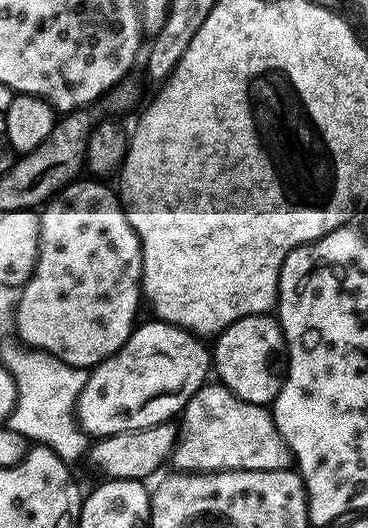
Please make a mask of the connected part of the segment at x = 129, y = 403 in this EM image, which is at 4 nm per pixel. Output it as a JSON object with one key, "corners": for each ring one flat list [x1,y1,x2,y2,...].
{"corners":[[161,321,153,322,139,322,126,344,115,355,90,371,90,380,86,382,81,397,78,398,76,412,78,422,87,436,105,437,169,423,181,416,186,402,207,382,206,374,210,375,212,371,212,355,208,347,202,344,205,342,182,327]]}

